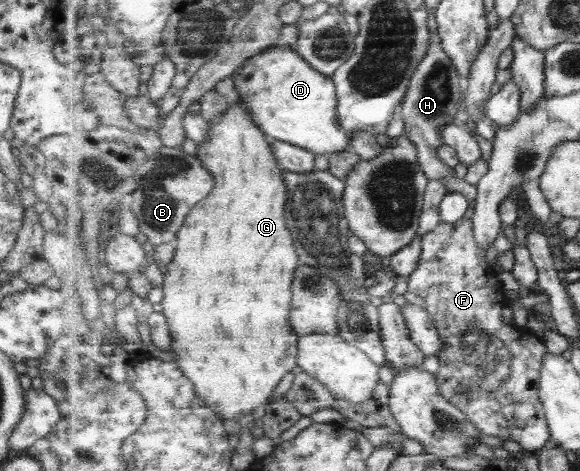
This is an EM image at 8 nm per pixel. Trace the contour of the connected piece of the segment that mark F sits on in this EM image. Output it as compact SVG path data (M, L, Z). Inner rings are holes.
M462 218L454 224L441 223L421 237L422 254L418 268L407 282L409 292L425 301L446 346L437 356L440 368L435 372L441 395L466 413L468 420L484 434L517 442L522 452L539 452L552 444L545 405L540 397L542 361L550 354L550 344L526 326L504 324L502 312L508 304L505 289L498 285L497 274L486 260L486 254L474 236L473 219Z

